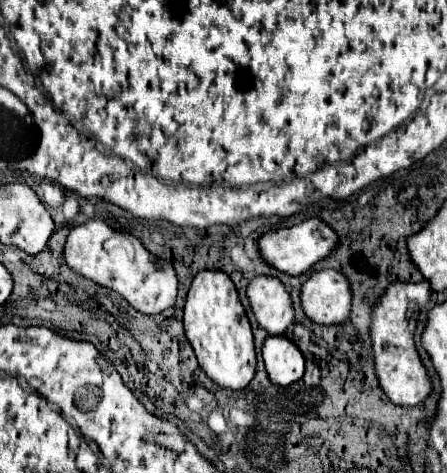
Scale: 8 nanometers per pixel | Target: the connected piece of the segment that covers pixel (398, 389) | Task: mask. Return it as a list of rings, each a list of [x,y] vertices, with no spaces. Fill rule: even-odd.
[[[425,281],[421,283],[393,283],[389,285],[381,299],[371,307],[371,355],[375,363],[375,373],[379,377],[379,387],[383,393],[401,407],[419,405],[431,391],[431,381],[417,355],[413,333],[417,321],[417,307],[423,307],[431,299],[431,289]]]

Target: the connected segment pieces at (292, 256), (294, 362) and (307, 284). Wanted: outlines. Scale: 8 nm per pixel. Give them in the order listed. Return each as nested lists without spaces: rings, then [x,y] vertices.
[[[307,219],[307,221],[291,225],[291,227],[281,227],[281,229],[263,233],[257,239],[257,249],[259,249],[261,259],[267,265],[271,265],[283,273],[289,273],[289,275],[299,275],[299,273],[307,271],[319,259],[327,257],[335,245],[337,245],[337,235],[319,219]]]
[[[271,335],[265,339],[261,353],[265,361],[265,371],[273,383],[285,387],[303,377],[305,359],[291,339],[283,335]]]
[[[335,269],[311,273],[299,287],[305,315],[321,325],[339,325],[349,317],[351,291],[347,279]]]

